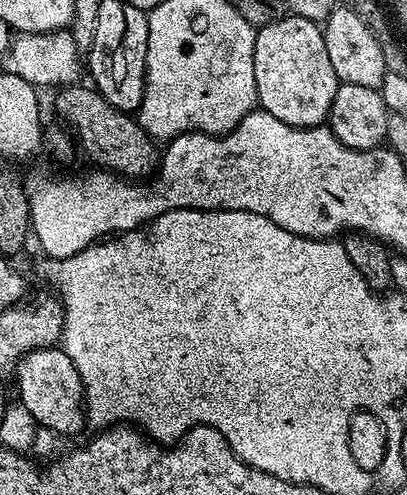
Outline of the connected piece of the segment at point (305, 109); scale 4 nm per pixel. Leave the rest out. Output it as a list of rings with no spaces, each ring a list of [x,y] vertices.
[[[285,16],[256,31],[254,40],[254,80],[259,109],[278,116],[291,126],[319,126],[327,123],[340,79],[330,64],[323,29],[317,23]]]

